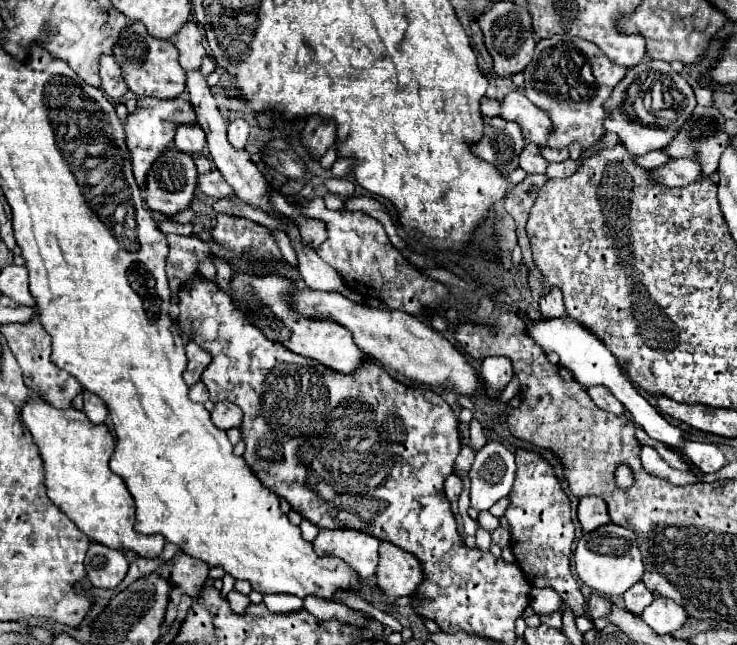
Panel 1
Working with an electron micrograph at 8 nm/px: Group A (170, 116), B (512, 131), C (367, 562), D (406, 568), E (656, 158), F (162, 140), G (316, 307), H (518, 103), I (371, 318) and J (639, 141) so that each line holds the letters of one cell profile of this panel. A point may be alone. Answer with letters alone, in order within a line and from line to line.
A F
B
C
D
E
G I
H
J

